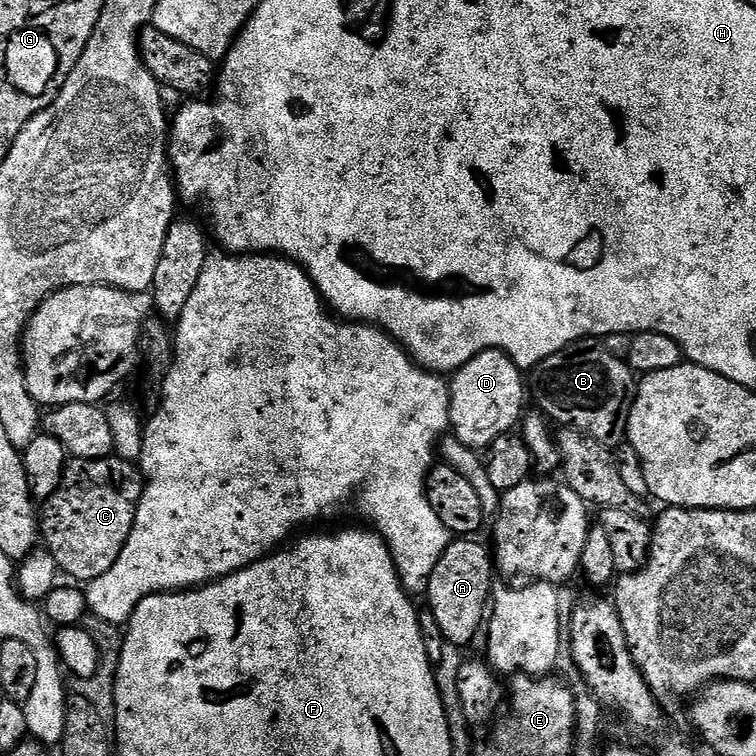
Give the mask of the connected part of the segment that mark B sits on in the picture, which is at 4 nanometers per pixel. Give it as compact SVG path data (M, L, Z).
M591 339L558 350L536 365L530 376L531 399L532 396L536 399L537 406L545 412L541 413L549 421L557 420L557 425L576 429L607 446L625 443L637 387L637 373L633 372L627 359L615 356L603 343Z

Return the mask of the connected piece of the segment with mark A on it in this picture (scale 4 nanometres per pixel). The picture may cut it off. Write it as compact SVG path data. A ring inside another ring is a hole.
M456 538L449 544L446 554L438 558L438 566L434 566L434 574L428 583L426 593L426 607L434 614L438 626L442 630L445 641L449 645L471 645L474 634L485 627L486 617L490 612L490 597L494 591L492 576L494 577L494 556L487 543L479 544L476 538Z

